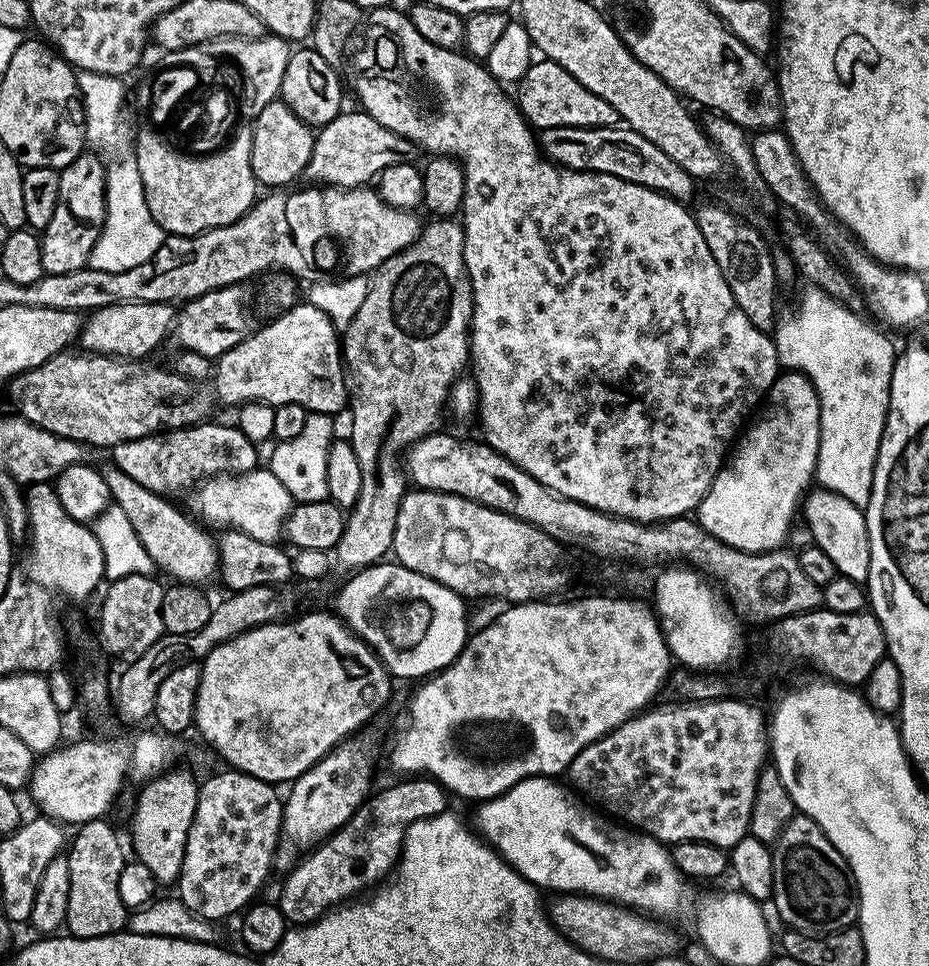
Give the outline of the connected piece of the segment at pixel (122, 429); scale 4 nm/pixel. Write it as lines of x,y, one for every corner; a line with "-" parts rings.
65,350
59,352
57,356
51,356
46,362
42,362
42,366
38,366
34,370
26,370
22,374
18,374
11,382
8,383
6,395
16,403
15,411
23,416
25,420
29,420
31,424
36,424
42,430
46,430
55,436
62,438
70,438
77,440
78,443
85,446
93,444
96,448
104,448
110,450
115,444
121,444
127,440
134,438
142,438
143,436
150,436
154,432
162,432
174,428
186,428
194,424
199,424
205,419
204,416
208,412
208,396
204,392
200,392
201,385
188,379
187,376
180,376
175,370
168,372
164,368
155,368
154,365
148,364
152,362
145,362
144,360
129,360
118,356
97,356
91,352
83,350

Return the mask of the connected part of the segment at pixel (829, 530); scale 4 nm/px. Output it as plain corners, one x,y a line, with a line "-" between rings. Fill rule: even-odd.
822,487
809,491
802,501
802,520
804,516
809,530
812,531
811,543
830,557
830,562
834,562
839,575
849,576
859,584
867,581
870,570
870,538
864,514
865,509

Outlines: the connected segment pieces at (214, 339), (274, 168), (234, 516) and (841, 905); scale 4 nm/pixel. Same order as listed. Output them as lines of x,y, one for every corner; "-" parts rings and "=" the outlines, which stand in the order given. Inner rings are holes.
232,284
229,288
219,288
213,292
202,294
196,300
187,301
179,309
176,322
174,325
174,340
181,345
179,346
185,352
197,352
209,358
219,358
226,350
230,350
234,346
238,346
238,342
242,342
254,331
254,323
252,324
252,304
254,308
254,296
247,292
244,284
=
277,98
263,107
262,112
251,121
252,149
250,150
250,166
254,170
257,185
268,190
280,190
291,180
300,180
306,170
306,162
310,162
310,154
314,150
316,137
313,129
290,106
=
257,466
252,472
210,476
200,481
195,492
201,521
209,520
220,530
245,532
250,538
267,544
276,544
279,536
281,539
294,507
290,490
286,490
286,486
282,486
275,474
264,466
=
803,814
792,816
790,822
786,822
776,843
771,845
771,849
774,886
770,904
771,907
776,907
777,914
788,923
789,929
805,932
807,936
824,936
827,932
837,932
857,923
860,897
856,890
856,882
852,879
852,871
846,858
842,858
842,854
838,854
838,850
830,842
830,838
822,834
818,822

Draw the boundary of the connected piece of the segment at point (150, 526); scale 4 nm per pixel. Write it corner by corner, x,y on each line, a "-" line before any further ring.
105,464
102,471
115,507
125,511
126,518
130,518
130,524
138,534
138,542
146,546
146,554
150,554
157,569
182,584
207,585
207,580
217,575
220,566
217,541
213,537
211,540
199,528
201,525
195,519
192,521
186,513
176,511
167,495
146,490
146,486
138,486
138,482
130,478
130,474
117,468
115,464

